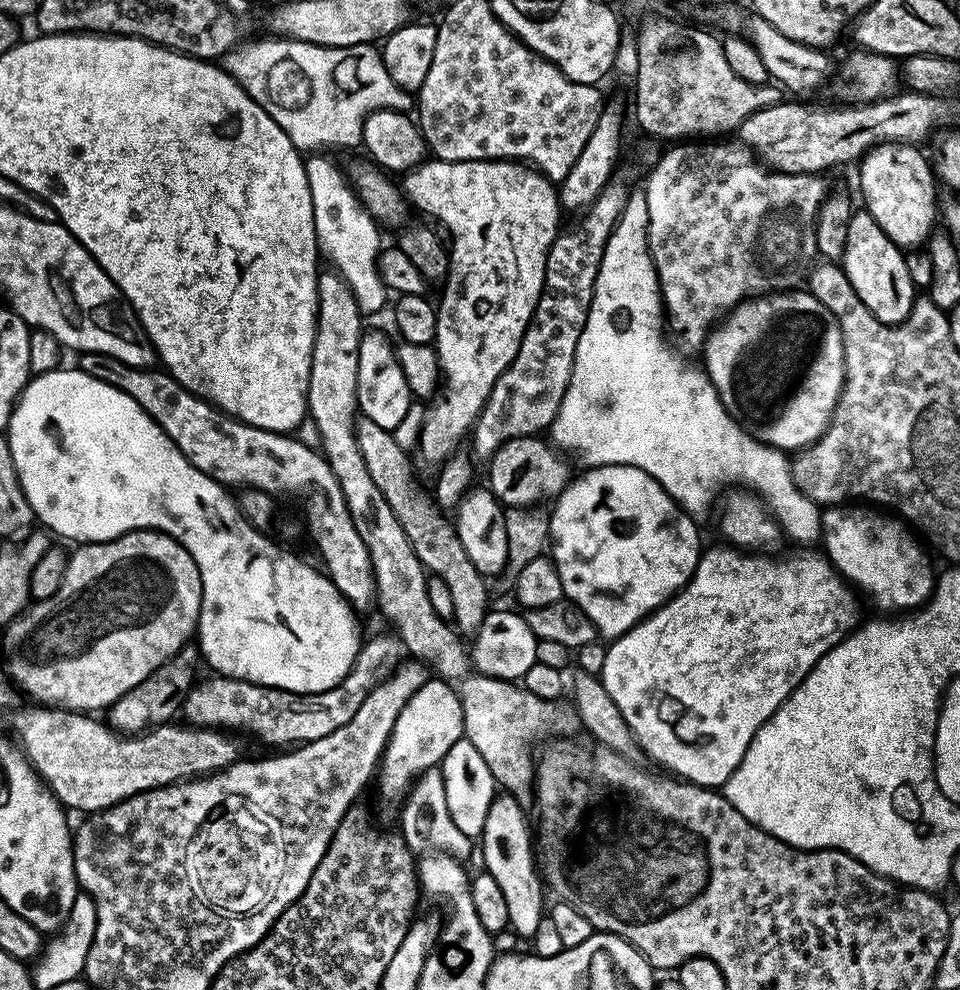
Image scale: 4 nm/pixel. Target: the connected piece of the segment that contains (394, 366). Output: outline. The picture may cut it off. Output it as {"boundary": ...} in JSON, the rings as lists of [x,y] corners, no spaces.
{"boundary":[[[365,331],[360,337],[358,350],[358,386],[356,403],[359,415],[382,426],[382,430],[395,433],[396,427],[406,418],[410,407],[408,380],[402,374],[402,366],[396,357],[396,348],[380,332]]]}

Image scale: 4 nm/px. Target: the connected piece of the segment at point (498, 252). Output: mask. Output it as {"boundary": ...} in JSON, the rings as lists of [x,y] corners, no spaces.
{"boundary":[[[428,158],[403,173],[402,180],[402,191],[411,207],[436,216],[432,218],[445,224],[452,235],[448,275],[436,308],[434,341],[445,387],[444,400],[433,399],[433,404],[427,405],[418,441],[421,458],[428,464],[440,466],[461,447],[460,439],[469,435],[492,387],[518,354],[518,346],[544,289],[546,258],[562,228],[562,207],[557,185],[536,168],[515,160],[446,162]]]}

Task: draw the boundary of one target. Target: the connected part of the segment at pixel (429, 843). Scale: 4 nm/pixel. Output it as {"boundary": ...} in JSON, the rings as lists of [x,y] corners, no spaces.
{"boundary":[[[428,769],[416,778],[400,810],[402,810],[400,835],[413,853],[443,851],[459,860],[469,859],[470,853],[474,850],[474,842],[471,837],[462,834],[462,830],[450,818],[449,807],[446,804],[444,776],[439,769]]]}

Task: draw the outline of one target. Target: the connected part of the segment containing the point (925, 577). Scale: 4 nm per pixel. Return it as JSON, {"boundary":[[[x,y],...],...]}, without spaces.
{"boundary":[[[828,506],[823,509],[823,551],[849,585],[855,586],[861,593],[872,592],[873,602],[884,611],[881,613],[907,614],[932,597],[937,573],[932,573],[932,564],[924,553],[925,545],[920,545],[908,533],[909,525],[903,519],[895,515],[883,516],[880,510],[867,512],[864,508],[867,507]]]}

